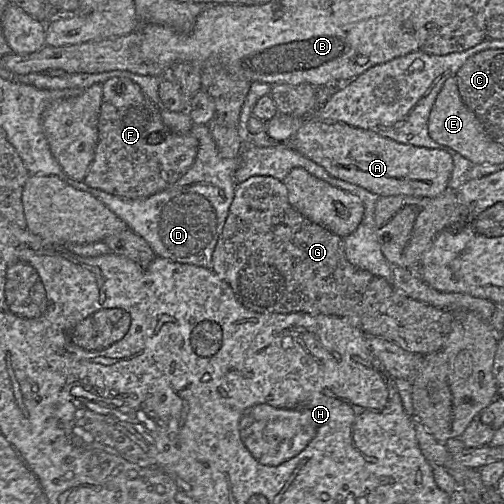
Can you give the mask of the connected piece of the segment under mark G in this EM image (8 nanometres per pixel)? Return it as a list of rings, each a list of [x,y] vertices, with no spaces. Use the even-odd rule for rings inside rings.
[[[251,176],[247,180],[236,185],[233,201],[229,207],[223,229],[212,253],[211,269],[230,285],[240,303],[251,311],[257,313],[282,314],[301,312],[313,315],[323,314],[353,318],[353,320],[356,320],[362,331],[369,337],[380,337],[389,340],[403,349],[418,355],[427,355],[440,350],[445,344],[452,328],[453,312],[409,298],[404,293],[398,291],[392,283],[385,278],[352,265],[345,256],[342,237],[335,235],[321,225],[312,222],[298,212],[290,204],[288,192],[283,182],[272,176]]]

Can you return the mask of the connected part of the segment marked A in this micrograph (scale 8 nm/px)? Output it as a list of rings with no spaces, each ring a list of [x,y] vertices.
[[[314,115],[305,118],[290,145],[323,167],[331,176],[361,186],[379,197],[395,195],[436,197],[447,189],[453,169],[451,155],[443,150],[399,143],[370,130],[353,127],[344,122],[320,120]]]

